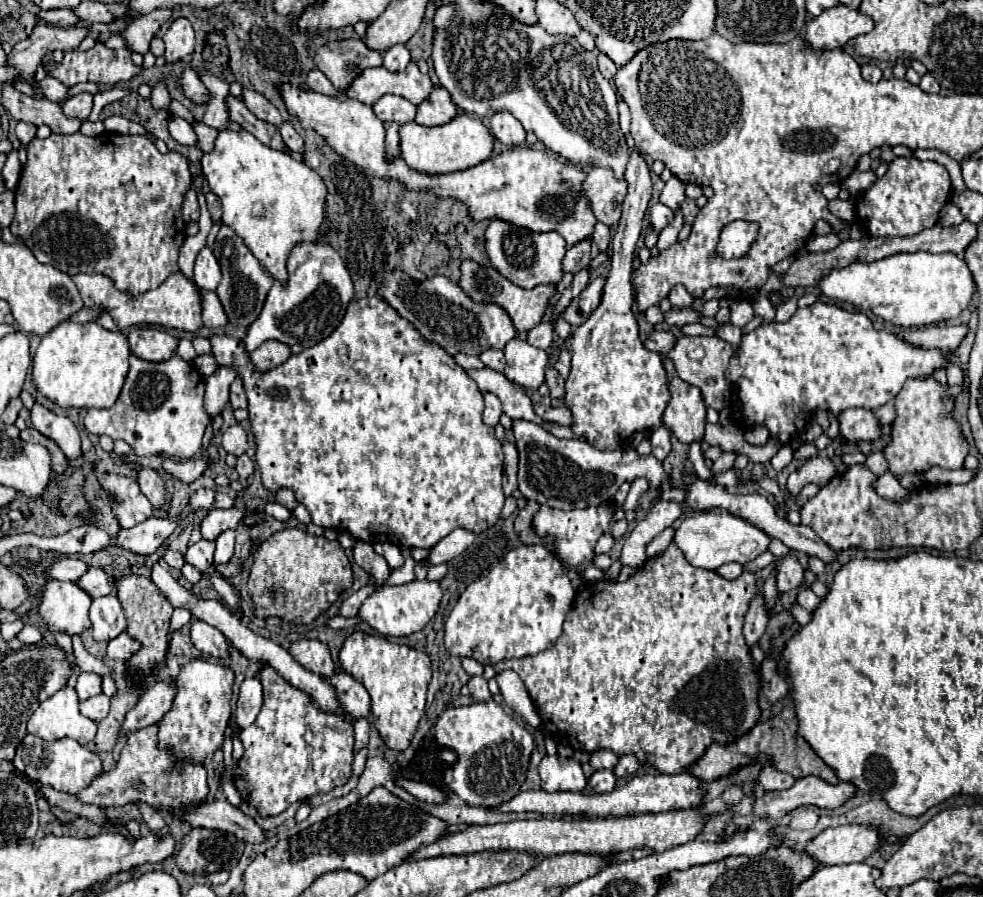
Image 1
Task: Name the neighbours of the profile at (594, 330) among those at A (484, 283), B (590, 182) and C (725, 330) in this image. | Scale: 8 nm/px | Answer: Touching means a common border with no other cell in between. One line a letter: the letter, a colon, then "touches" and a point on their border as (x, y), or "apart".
A: apart
B: touches (623, 200)
C: apart

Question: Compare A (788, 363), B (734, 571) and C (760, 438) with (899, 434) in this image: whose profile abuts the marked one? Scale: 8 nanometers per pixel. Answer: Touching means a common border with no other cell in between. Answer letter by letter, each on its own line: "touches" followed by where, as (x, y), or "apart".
A: touches (910, 379)
B: apart
C: apart

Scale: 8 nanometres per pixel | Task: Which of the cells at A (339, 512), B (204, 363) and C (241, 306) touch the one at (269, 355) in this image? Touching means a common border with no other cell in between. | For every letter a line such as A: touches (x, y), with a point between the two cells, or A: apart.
A: touches (265, 370)
B: apart
C: apart

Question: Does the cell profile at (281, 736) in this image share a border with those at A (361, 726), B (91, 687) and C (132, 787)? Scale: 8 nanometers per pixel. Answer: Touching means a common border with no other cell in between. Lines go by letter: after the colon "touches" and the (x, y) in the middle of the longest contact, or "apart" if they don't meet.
A: touches (353, 736)
B: apart
C: apart

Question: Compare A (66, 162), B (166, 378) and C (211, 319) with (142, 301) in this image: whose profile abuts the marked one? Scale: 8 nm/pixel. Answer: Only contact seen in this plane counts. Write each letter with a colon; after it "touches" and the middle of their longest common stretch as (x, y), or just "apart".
A: touches (125, 289)
B: apart
C: touches (200, 307)

